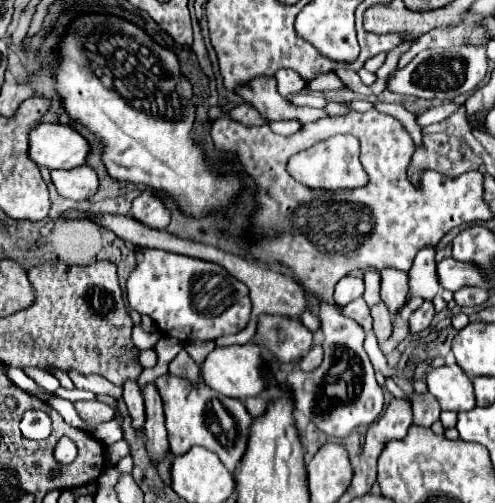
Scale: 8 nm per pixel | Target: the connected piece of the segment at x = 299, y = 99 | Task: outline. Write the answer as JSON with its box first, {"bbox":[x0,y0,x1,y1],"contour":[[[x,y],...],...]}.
{"bbox":[290,91,327,109],"contour":[[[301,91],[290,98],[290,102],[296,106],[309,106],[312,108],[322,109],[327,105],[325,99],[319,99],[318,95],[310,94],[309,92]]]}

